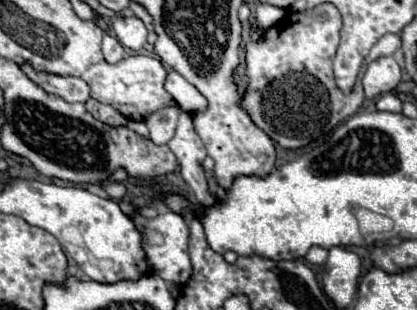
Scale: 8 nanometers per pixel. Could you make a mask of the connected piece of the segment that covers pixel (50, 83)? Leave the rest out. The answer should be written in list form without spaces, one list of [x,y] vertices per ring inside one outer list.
[[[36,72],[36,84],[48,94],[64,98],[66,102],[86,102],[90,98],[88,84],[76,76],[54,76]]]

